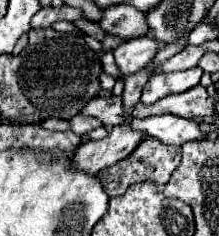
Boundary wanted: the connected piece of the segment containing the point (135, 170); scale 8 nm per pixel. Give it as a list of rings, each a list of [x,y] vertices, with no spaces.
[[[148,137],[148,139],[144,139],[140,143],[140,147],[136,147],[136,151],[132,155],[128,155],[120,163],[116,163],[116,165],[100,171],[98,177],[100,177],[106,193],[110,197],[116,197],[116,195],[122,195],[130,185],[142,183],[142,181],[154,181],[156,185],[162,187],[164,183],[168,183],[168,179],[170,179],[172,171],[178,167],[178,163],[180,163],[180,147],[176,147],[176,145],[164,145],[158,139]]]

